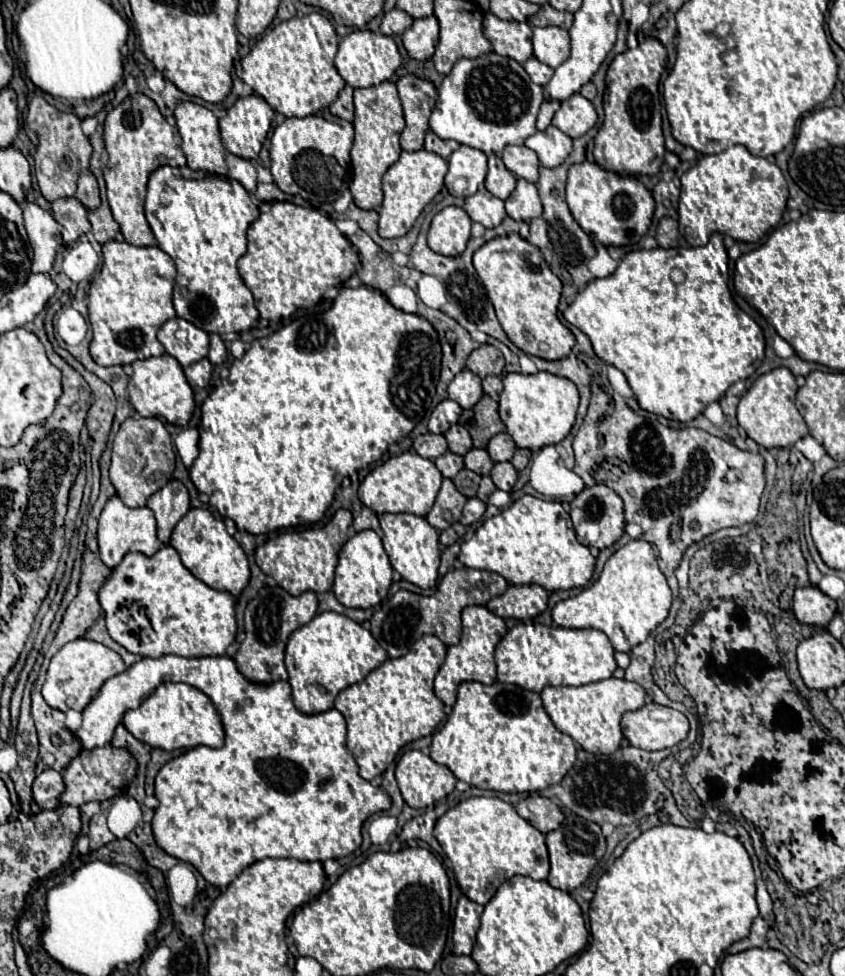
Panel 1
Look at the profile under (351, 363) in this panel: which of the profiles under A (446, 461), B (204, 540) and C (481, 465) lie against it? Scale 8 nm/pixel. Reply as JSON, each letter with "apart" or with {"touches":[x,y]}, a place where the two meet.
{"A":"apart","B":{"touches":[215,511]},"C":"apart"}

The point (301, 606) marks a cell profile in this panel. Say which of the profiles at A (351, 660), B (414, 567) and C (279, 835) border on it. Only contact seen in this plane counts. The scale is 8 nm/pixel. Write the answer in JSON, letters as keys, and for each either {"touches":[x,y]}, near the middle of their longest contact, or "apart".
{"A":{"touches":[286,644]},"B":"apart","C":{"touches":[252,680]}}

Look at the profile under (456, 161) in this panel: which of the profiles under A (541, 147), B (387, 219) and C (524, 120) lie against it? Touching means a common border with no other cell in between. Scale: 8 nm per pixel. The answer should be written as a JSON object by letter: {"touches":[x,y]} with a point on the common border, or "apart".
{"A":"apart","B":{"touches":[446,173]},"C":{"touches":[475,148]}}

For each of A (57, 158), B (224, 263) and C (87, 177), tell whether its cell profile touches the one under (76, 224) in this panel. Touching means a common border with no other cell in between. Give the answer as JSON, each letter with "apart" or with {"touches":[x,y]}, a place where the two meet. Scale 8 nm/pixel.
{"A":{"touches":[60,197]},"B":"apart","C":{"touches":[81,202]}}

